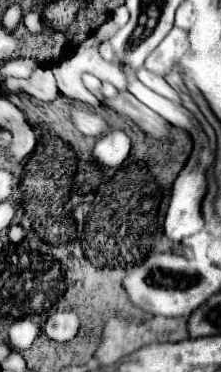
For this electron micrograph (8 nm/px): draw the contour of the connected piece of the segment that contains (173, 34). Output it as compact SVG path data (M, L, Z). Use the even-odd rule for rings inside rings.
M173 28L163 40L161 44L147 56L145 60L145 68L153 74L159 76L167 76L171 72L171 68L179 62L179 58L187 52L189 48L189 40L187 40L187 32L181 28Z

